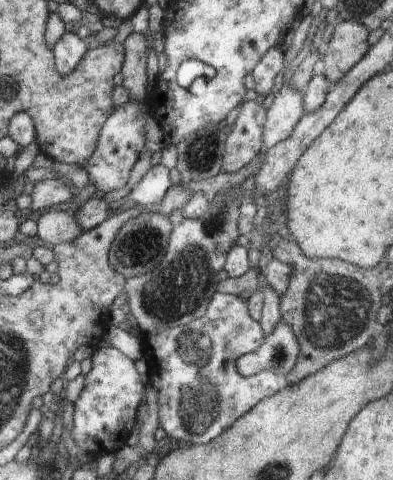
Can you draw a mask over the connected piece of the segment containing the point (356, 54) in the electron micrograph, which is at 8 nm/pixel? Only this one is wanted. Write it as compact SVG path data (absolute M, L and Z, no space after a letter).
M337 20L332 38L323 48L324 53L322 60L325 62L325 67L322 74L325 74L325 78L333 84L343 80L343 78L367 56L367 48L369 48L369 46L367 46L366 26L355 21Z

